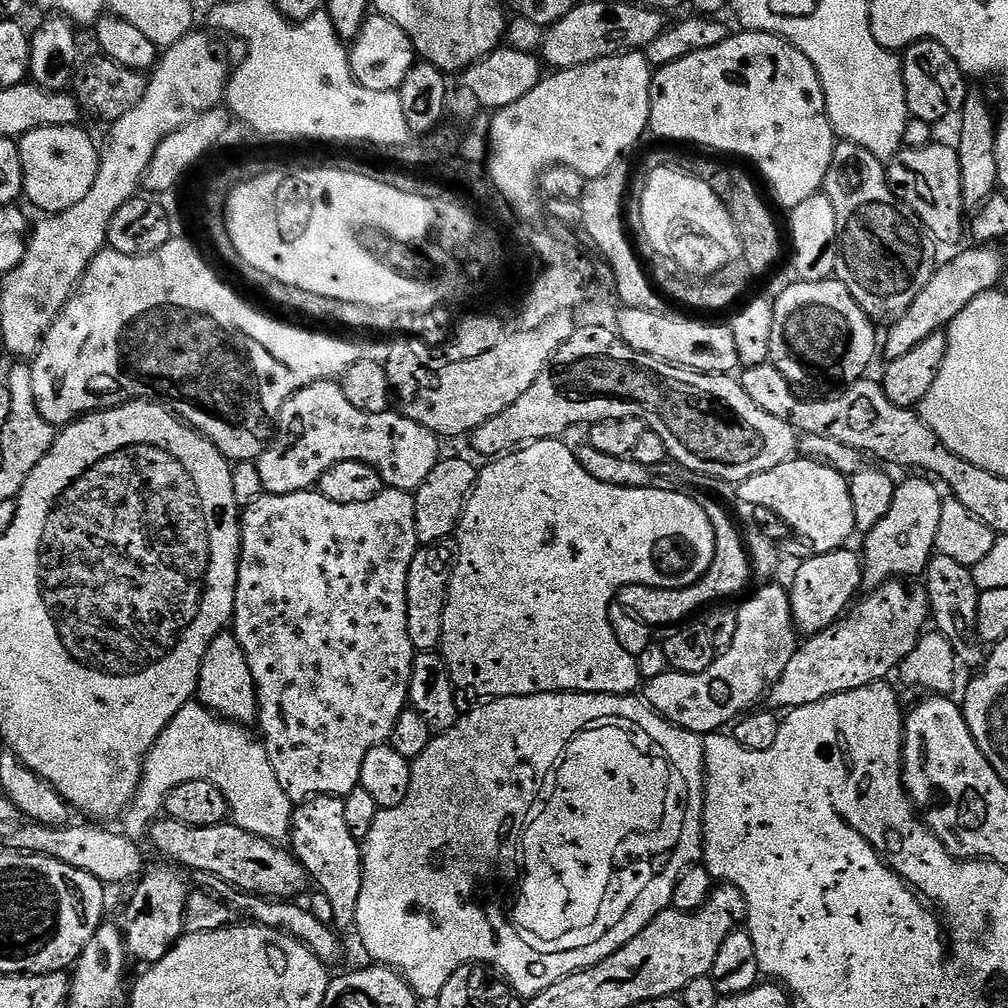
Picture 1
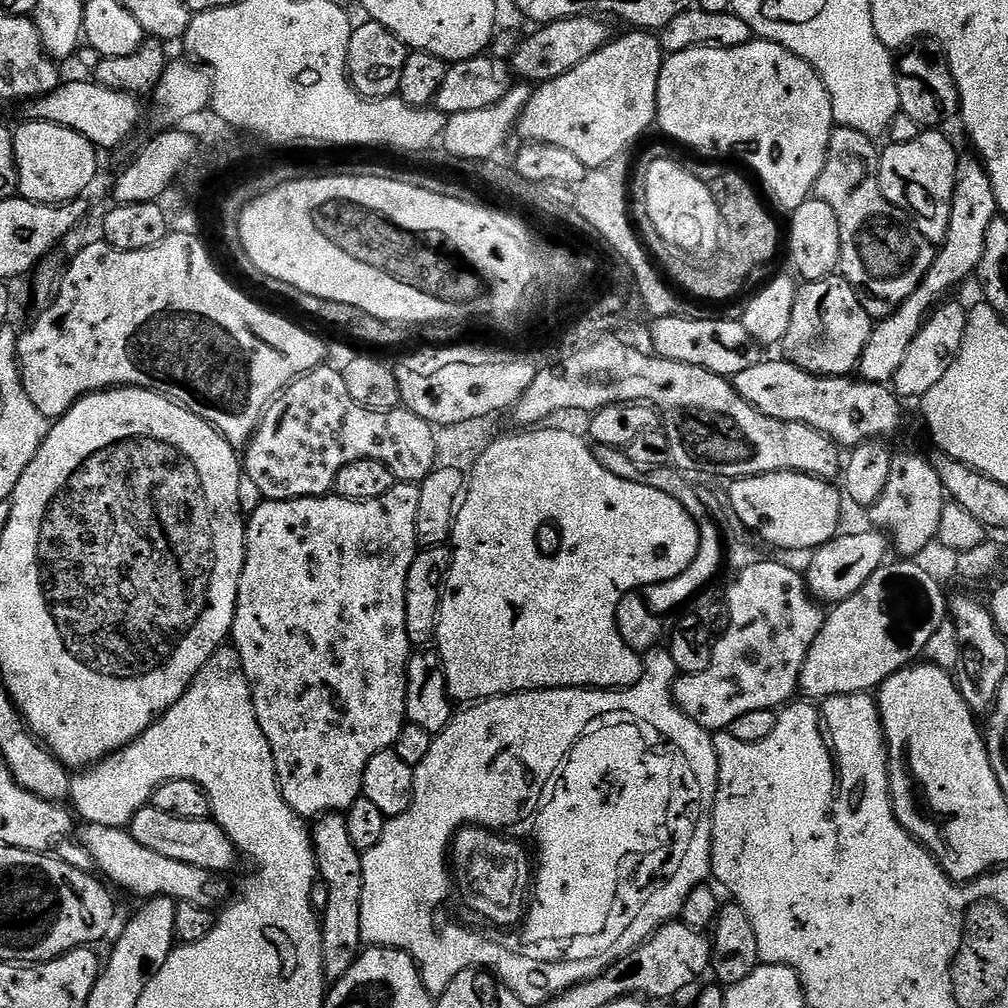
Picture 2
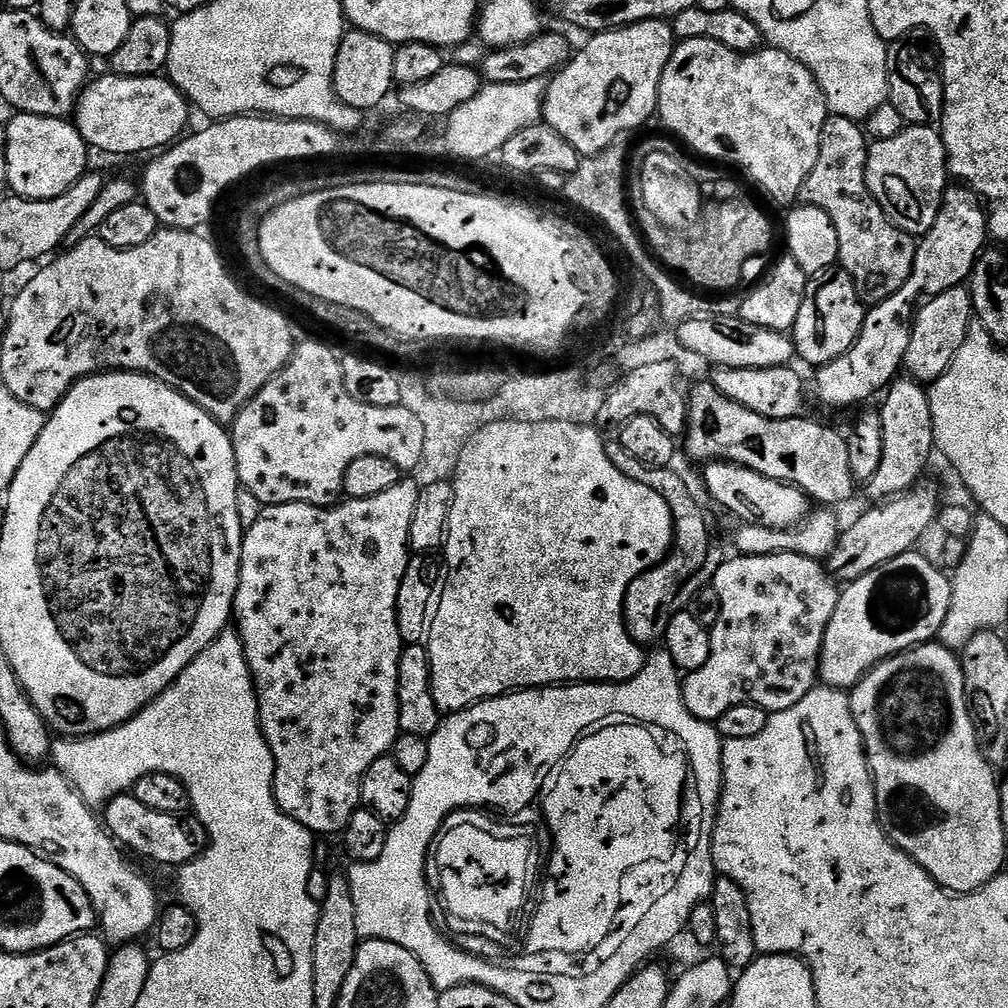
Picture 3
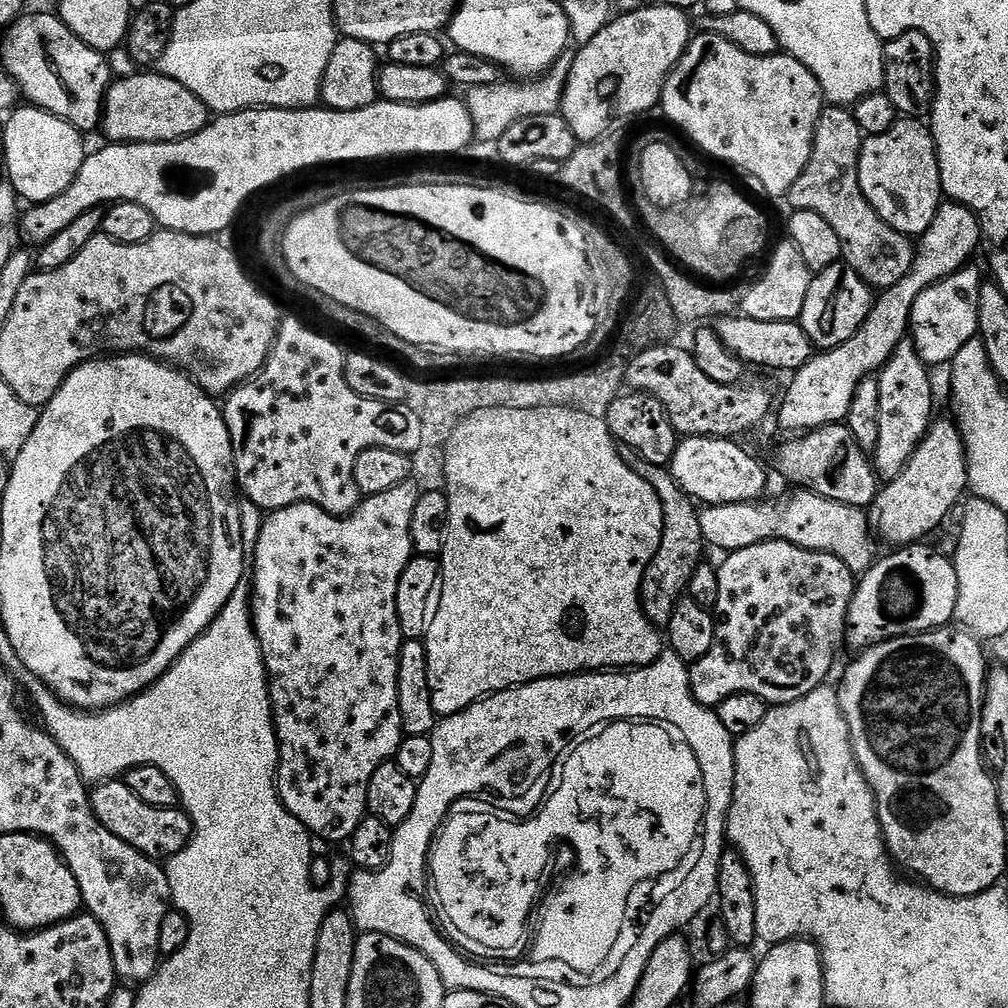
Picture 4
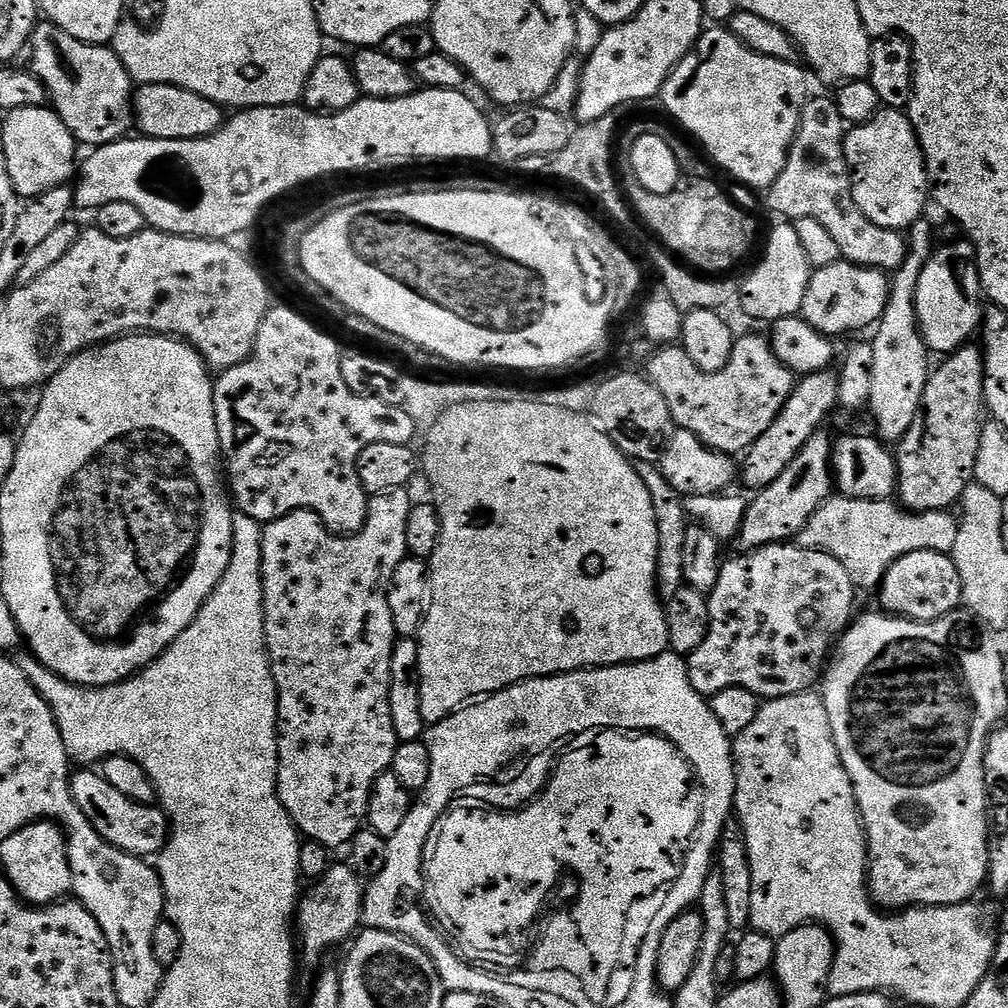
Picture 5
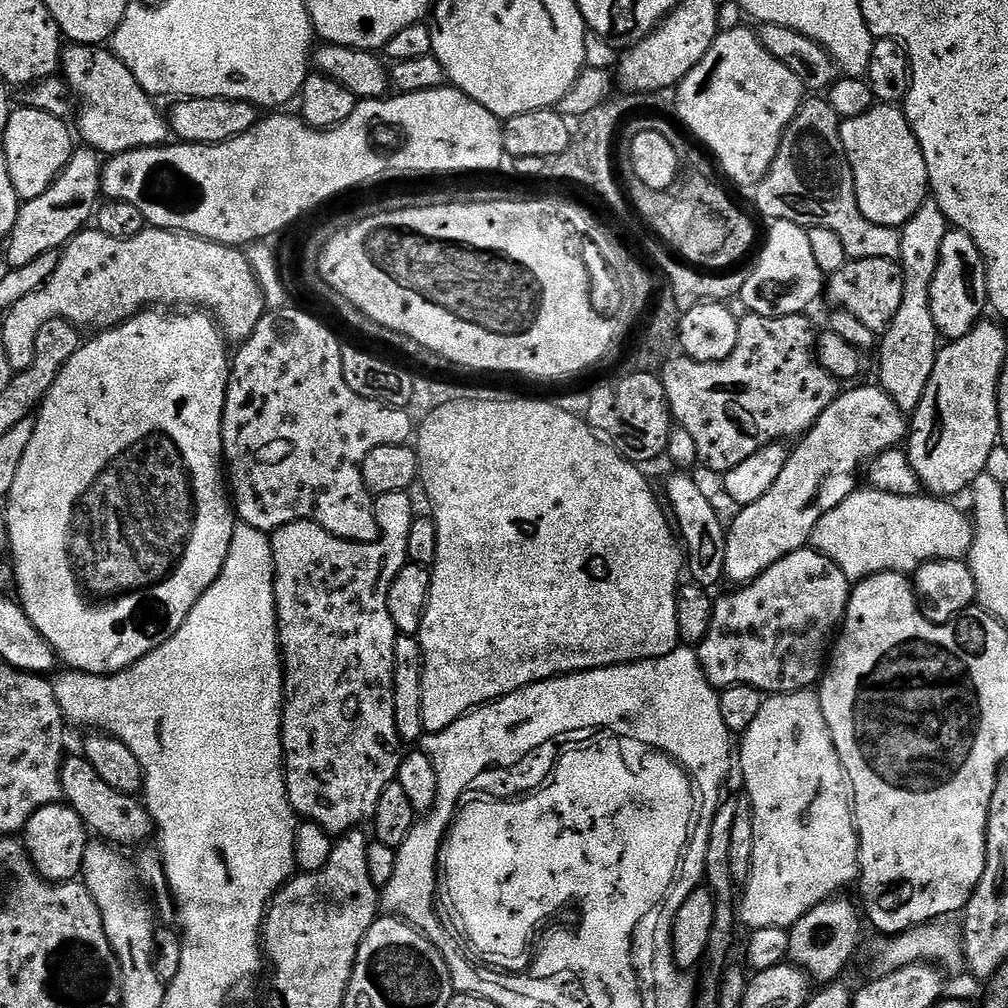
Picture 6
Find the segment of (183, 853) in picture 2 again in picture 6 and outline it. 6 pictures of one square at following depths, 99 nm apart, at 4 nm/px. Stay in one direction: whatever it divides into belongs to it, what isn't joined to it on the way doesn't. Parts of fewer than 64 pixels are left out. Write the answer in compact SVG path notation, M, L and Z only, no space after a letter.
M65 755L60 766L60 781L64 791L63 799L79 814L89 833L96 835L97 832L101 841L112 846L132 844L135 840L142 839L148 831L153 831L152 816L143 803L136 796L122 794L114 790L114 786L102 782L98 770L94 770L94 766L90 766L90 762L83 755Z

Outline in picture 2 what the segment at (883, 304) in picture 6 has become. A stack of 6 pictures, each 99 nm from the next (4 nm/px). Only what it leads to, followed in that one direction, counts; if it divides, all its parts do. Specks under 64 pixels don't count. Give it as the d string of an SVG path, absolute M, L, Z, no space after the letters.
M833 274L831 276L824 277L823 280L809 280L797 291L796 301L794 302L794 310L790 314L790 330L786 330L786 338L782 342L783 359L789 360L794 366L798 366L802 370L806 370L810 374L815 376L848 376L849 374L857 371L860 359L862 358L862 350L866 346L866 342L870 338L874 327L873 317L866 314L866 310L858 302L858 294L850 286L850 282L846 282L843 276L839 274Z

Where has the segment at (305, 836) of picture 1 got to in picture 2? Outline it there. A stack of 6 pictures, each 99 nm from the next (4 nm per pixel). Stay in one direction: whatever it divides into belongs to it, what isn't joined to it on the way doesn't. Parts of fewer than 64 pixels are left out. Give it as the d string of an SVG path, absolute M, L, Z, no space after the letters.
M329 814L319 817L316 824L310 828L310 852L316 855L316 868L320 871L319 879L328 887L328 901L326 910L322 913L320 924L320 941L322 942L322 954L324 955L324 979L328 982L341 980L354 966L356 957L362 951L360 939L360 923L362 922L362 862L361 853L357 852L354 842L350 842L350 833L346 831L346 822L343 815Z

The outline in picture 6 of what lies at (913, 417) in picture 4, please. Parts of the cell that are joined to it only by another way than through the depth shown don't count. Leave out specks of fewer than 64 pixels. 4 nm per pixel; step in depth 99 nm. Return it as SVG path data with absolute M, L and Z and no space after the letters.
M925 200L919 210L909 218L900 229L900 258L899 265L904 277L902 278L902 303L898 305L898 314L884 329L878 340L880 352L879 387L888 395L905 414L915 412L918 402L922 402L922 394L926 390L926 382L930 382L930 374L934 374L934 362L938 351L938 333L934 326L934 314L930 314L930 282L934 282L934 270L938 270L938 254L942 250L942 238L950 230L948 220L936 201Z

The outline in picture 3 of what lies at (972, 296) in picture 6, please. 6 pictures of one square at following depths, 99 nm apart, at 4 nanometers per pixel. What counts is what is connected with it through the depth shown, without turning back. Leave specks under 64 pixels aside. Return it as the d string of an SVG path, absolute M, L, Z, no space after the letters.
M967 287L951 288L942 294L925 299L919 305L910 334L910 346L906 349L903 371L911 379L930 386L954 362L954 354L962 350L969 326L974 322L972 293Z

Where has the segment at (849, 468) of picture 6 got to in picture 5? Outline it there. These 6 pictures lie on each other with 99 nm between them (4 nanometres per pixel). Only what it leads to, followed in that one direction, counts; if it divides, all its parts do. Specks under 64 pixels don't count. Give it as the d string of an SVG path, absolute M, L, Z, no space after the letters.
M827 431L814 433L802 446L802 450L770 482L770 486L759 489L752 500L752 505L744 512L744 521L738 524L738 540L740 536L741 549L755 550L765 548L767 544L783 544L799 537L800 532L810 522L816 510L828 501L834 492L834 477L832 475L833 437L827 436Z

